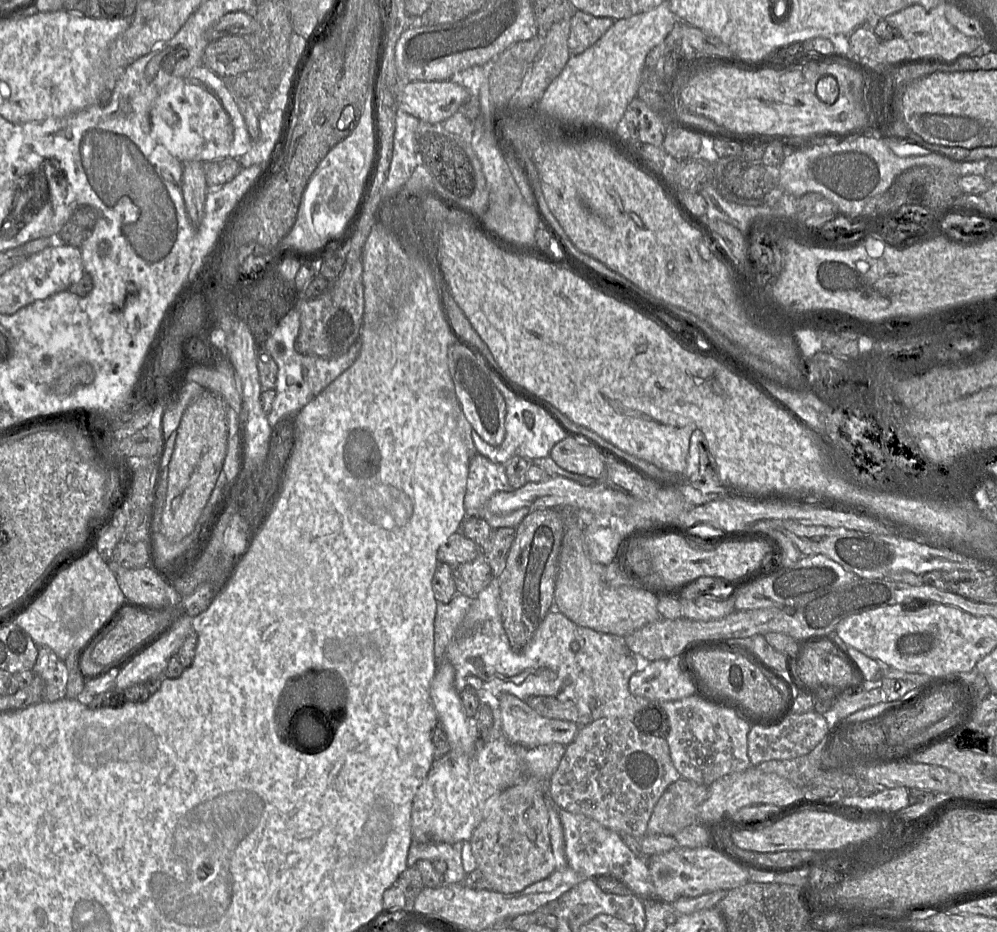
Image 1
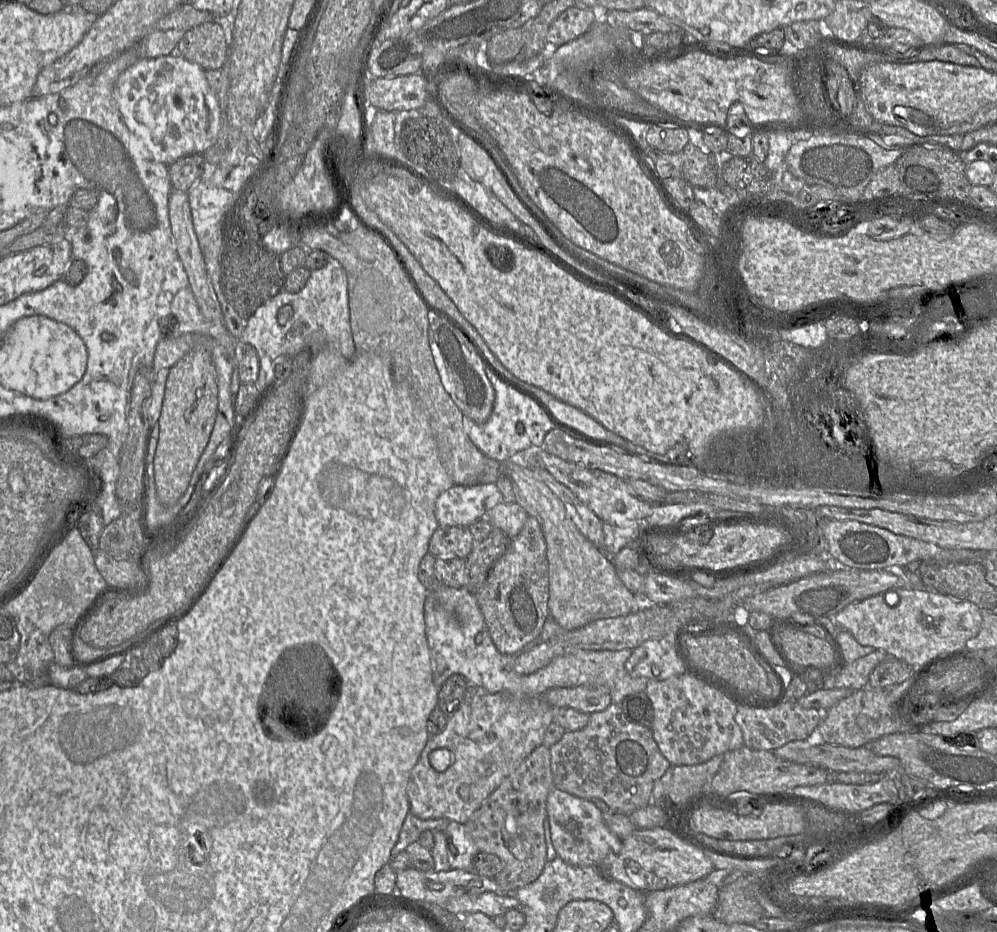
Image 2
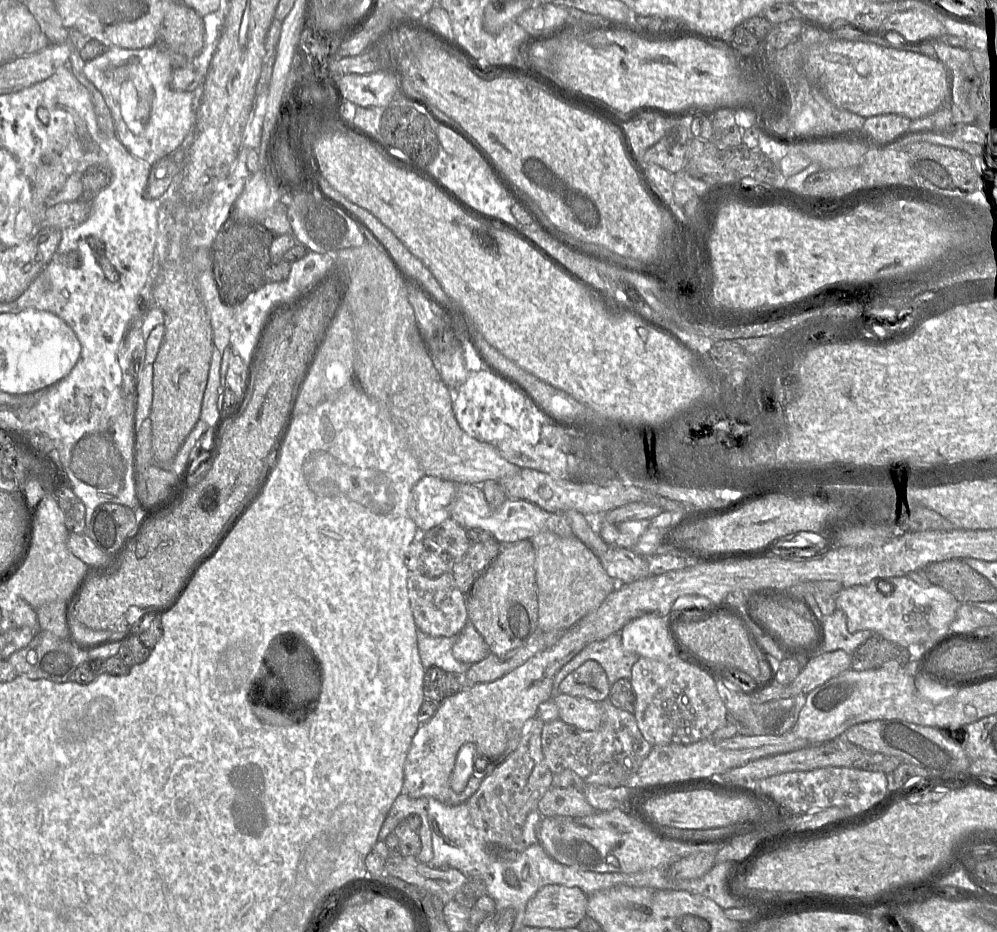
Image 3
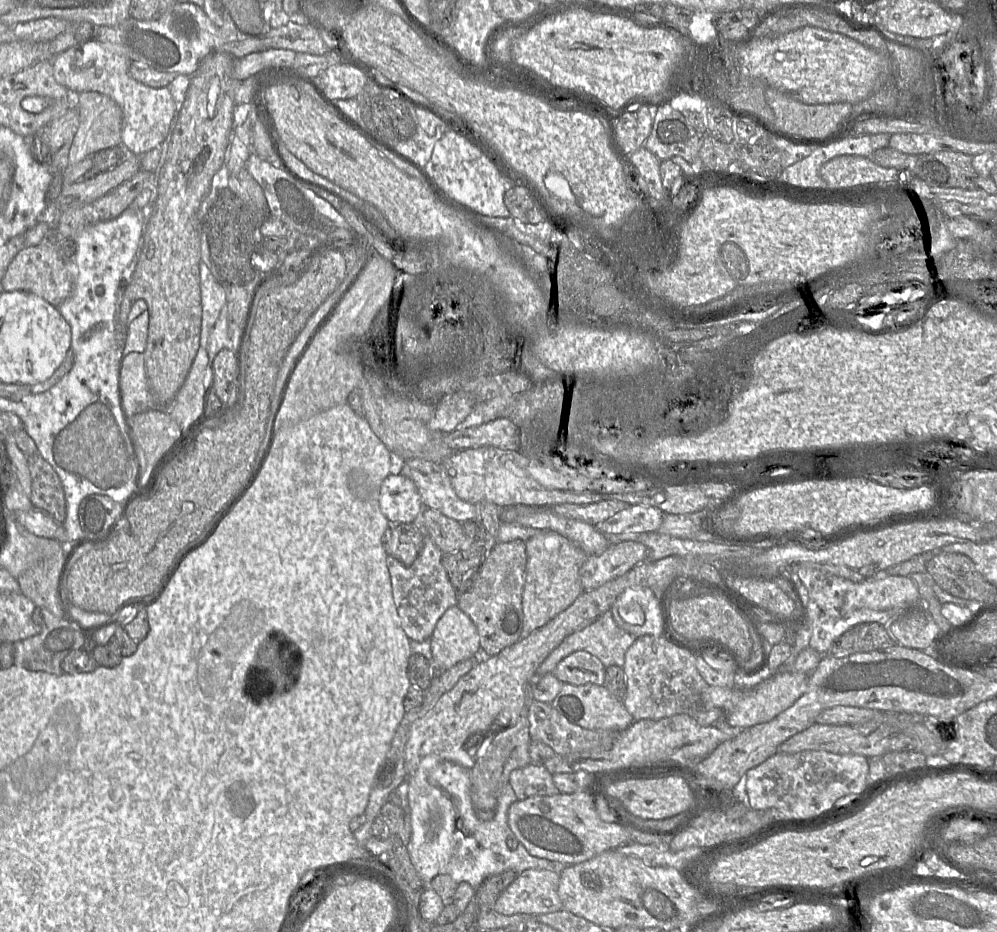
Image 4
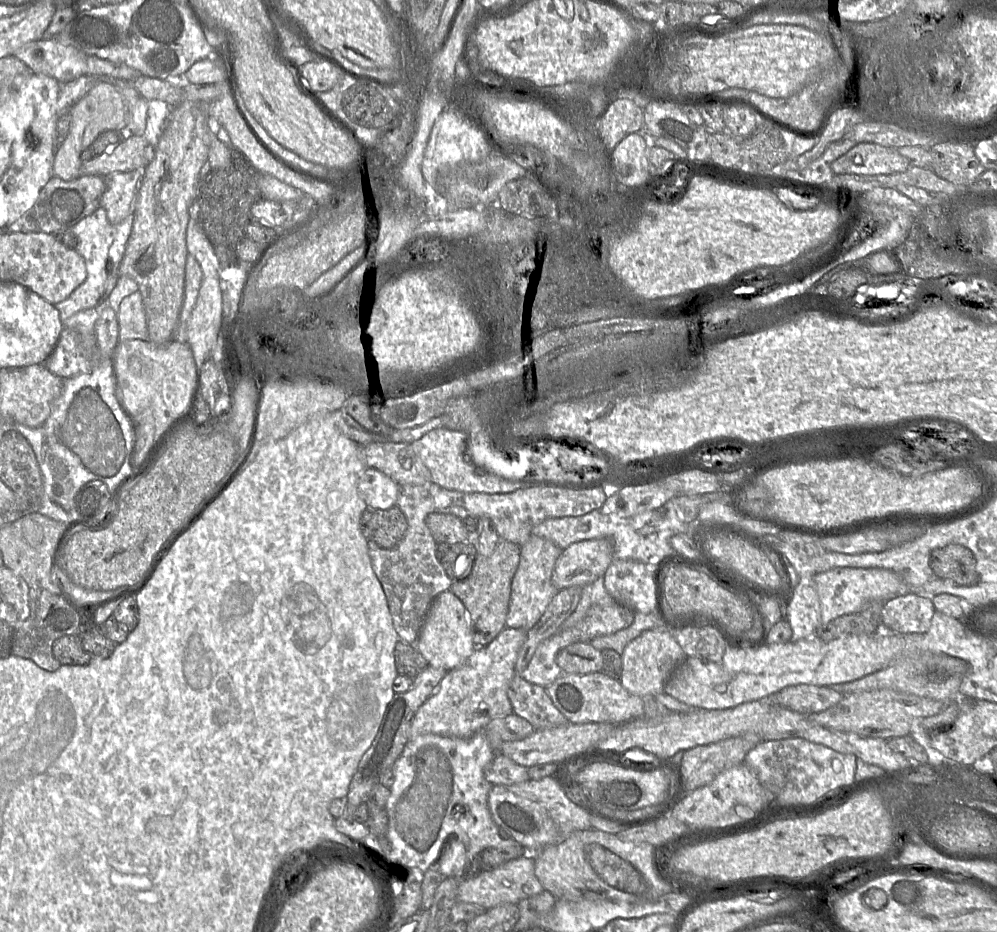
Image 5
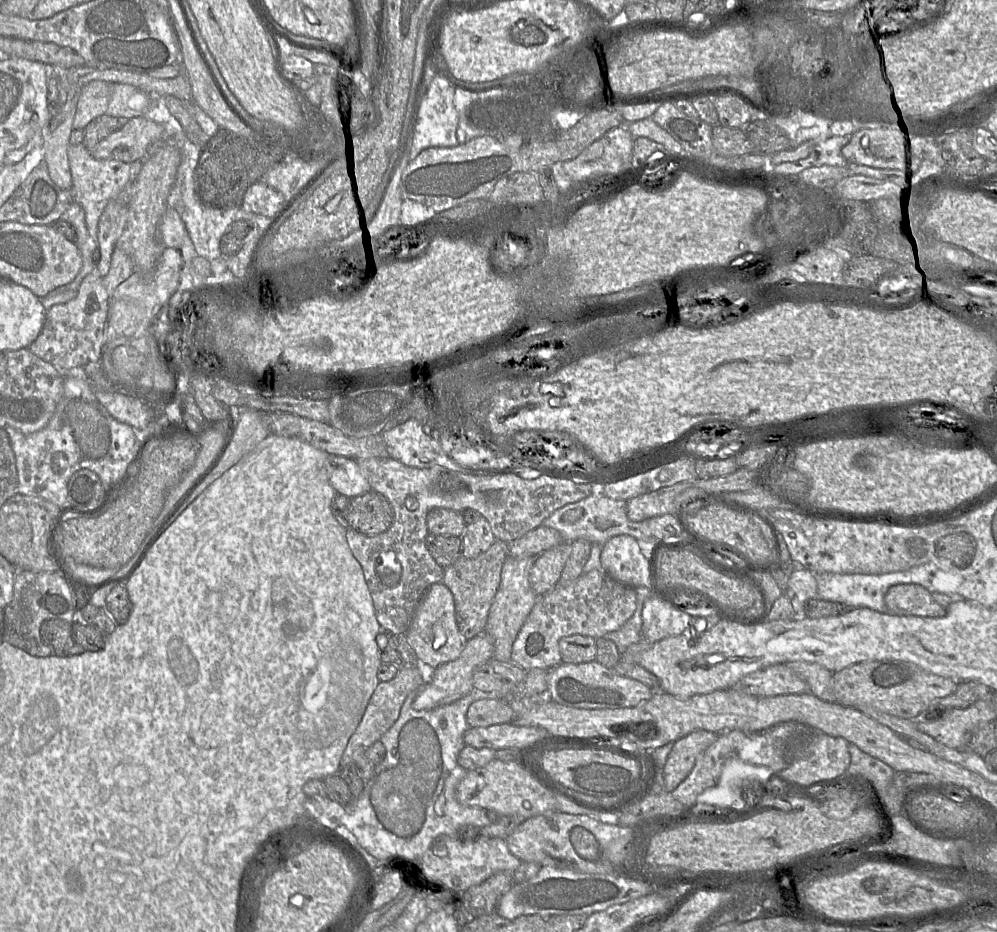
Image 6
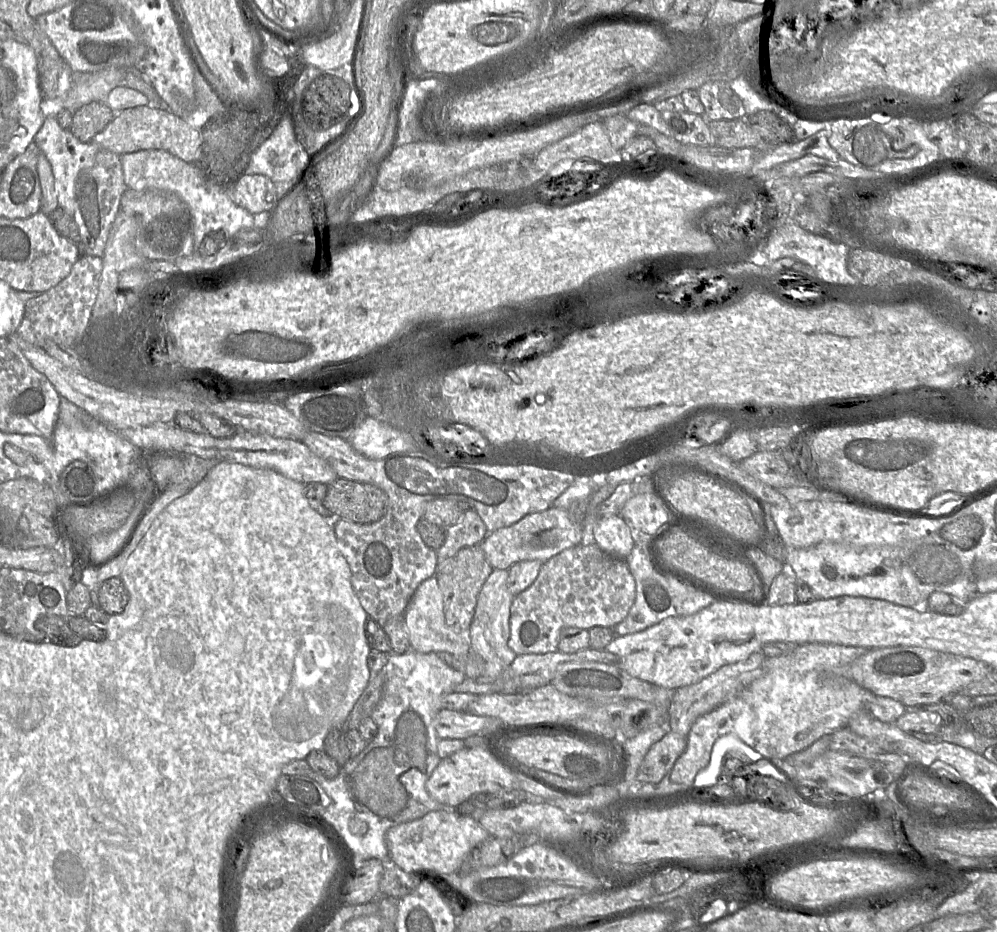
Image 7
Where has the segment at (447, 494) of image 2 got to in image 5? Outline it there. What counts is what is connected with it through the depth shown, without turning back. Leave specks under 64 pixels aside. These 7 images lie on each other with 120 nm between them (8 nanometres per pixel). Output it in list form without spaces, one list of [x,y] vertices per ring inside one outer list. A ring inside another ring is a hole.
[[[366,467],[358,482],[358,491],[367,509],[389,509],[396,506],[400,486],[389,476]]]

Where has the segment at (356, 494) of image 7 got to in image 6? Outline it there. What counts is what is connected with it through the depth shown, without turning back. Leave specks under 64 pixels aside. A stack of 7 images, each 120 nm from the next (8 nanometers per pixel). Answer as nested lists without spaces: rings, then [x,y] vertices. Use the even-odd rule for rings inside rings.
[[[375,491],[349,498],[340,514],[348,528],[368,536],[385,532],[392,525],[394,518],[388,500]]]

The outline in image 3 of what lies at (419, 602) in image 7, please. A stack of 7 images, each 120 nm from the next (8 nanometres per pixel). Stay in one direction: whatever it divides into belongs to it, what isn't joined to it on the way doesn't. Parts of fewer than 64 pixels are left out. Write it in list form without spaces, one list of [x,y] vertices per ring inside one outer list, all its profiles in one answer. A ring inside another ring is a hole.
[[[469,621],[455,638],[453,656],[464,664],[479,662],[489,654],[488,645]]]

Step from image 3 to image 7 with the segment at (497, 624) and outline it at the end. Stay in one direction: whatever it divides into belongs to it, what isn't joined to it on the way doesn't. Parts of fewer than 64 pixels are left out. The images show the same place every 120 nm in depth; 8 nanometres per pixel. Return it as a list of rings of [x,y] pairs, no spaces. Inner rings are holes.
[[[480,545],[464,547],[453,557],[438,564],[435,577],[443,594],[444,615],[447,625],[457,632],[466,632],[472,624],[478,594],[493,572]]]

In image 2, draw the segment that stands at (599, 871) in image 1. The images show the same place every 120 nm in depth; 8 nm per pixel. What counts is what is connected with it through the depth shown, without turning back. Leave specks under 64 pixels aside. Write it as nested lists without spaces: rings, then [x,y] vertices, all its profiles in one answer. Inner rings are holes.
[[[554,786],[547,797],[547,820],[558,856],[570,865],[597,868],[607,864],[608,859],[613,859],[622,850],[622,839],[608,828],[603,812],[594,803]]]

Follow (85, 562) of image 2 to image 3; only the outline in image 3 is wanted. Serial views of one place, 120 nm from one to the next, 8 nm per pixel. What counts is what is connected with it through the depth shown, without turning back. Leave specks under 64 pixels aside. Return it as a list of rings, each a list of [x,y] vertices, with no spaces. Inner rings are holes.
[[[47,492],[32,510],[28,537],[28,556],[22,567],[4,585],[9,597],[18,597],[33,609],[55,602],[69,602],[91,568],[76,557],[67,546],[69,530],[65,517],[52,492]]]

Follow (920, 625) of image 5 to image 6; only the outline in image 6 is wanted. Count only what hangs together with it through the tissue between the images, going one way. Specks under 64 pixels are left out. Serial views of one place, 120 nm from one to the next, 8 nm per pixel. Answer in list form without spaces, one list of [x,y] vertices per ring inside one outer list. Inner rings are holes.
[[[897,584],[885,596],[888,612],[904,616],[943,617],[947,608],[937,603],[933,594],[918,584]]]

